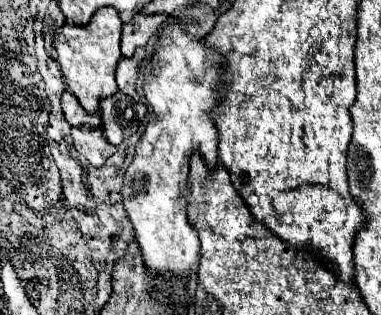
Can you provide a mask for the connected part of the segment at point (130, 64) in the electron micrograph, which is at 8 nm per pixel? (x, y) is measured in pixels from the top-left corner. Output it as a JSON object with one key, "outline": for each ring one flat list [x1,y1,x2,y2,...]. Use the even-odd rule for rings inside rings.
{"outline":[[138,47,132,57,122,57,116,69,116,83,118,89,126,95,130,95,136,102,140,102,140,97,136,93,136,79,138,79,140,64,145,58,145,49]]}

